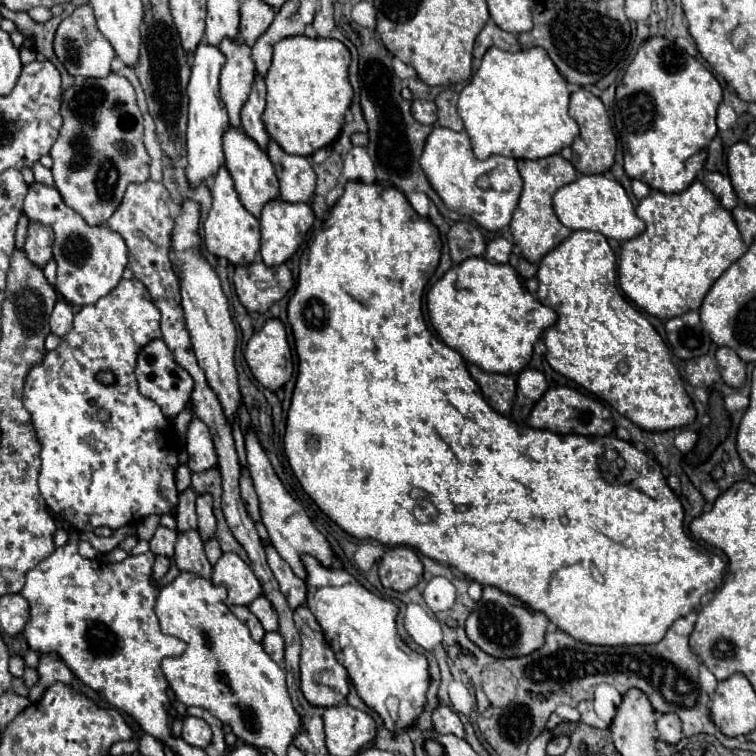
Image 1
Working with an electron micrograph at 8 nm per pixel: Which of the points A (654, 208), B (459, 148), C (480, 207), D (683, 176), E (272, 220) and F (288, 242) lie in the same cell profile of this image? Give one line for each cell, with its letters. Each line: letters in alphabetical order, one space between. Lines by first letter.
A
B C
D
E F

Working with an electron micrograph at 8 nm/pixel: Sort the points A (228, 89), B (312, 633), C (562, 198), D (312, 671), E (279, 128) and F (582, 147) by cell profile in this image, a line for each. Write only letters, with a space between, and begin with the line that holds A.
A
B D
C
E
F

